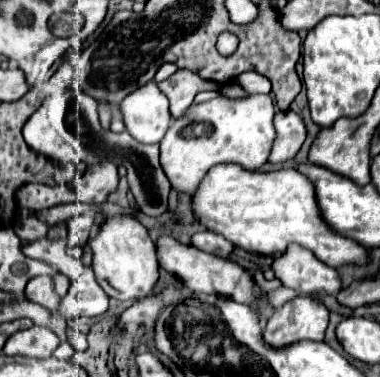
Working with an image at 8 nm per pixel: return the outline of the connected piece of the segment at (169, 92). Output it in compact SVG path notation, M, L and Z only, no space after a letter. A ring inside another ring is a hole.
M178 69L170 79L158 83L158 87L168 97L170 113L174 115L174 119L186 113L186 109L192 105L196 93L218 89L218 85L214 81L206 81L188 69Z

